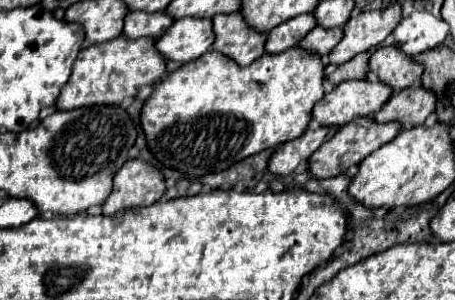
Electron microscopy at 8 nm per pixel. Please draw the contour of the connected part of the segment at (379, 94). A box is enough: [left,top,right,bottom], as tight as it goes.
[314,79,392,127]

